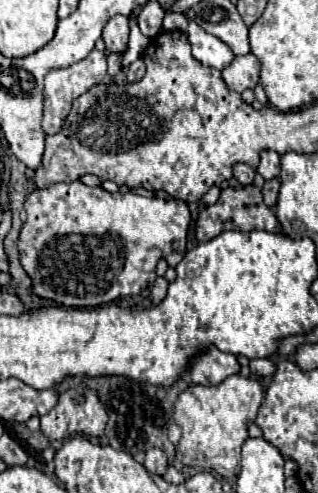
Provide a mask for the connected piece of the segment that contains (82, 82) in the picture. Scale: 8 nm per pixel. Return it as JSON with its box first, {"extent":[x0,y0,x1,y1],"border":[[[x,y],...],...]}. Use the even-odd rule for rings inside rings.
{"extent":[42,49,106,135],"border":[[[96,49],[84,61],[78,61],[68,69],[52,69],[52,73],[44,77],[44,117],[42,117],[44,133],[46,135],[58,133],[70,111],[72,101],[78,99],[82,93],[86,93],[90,87],[104,83],[104,79],[106,79],[106,57]]]}

